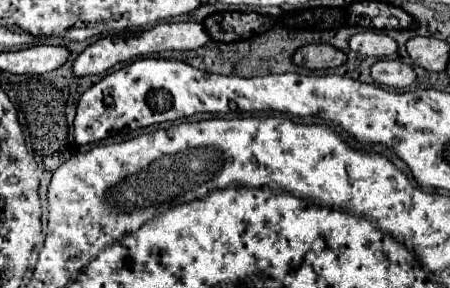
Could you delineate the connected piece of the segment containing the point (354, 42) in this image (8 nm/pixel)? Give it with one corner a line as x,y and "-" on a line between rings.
364,31
350,39
350,49
360,55
372,55
372,57
388,57
396,53
398,43
380,31

